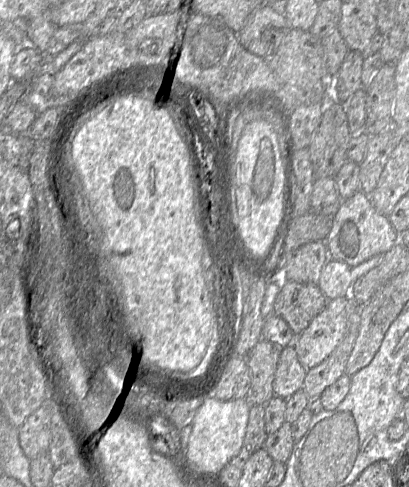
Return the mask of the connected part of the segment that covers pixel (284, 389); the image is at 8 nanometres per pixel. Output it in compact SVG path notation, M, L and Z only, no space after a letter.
M293 344L282 348L273 380L274 395L287 399L302 389L306 371L298 360Z

